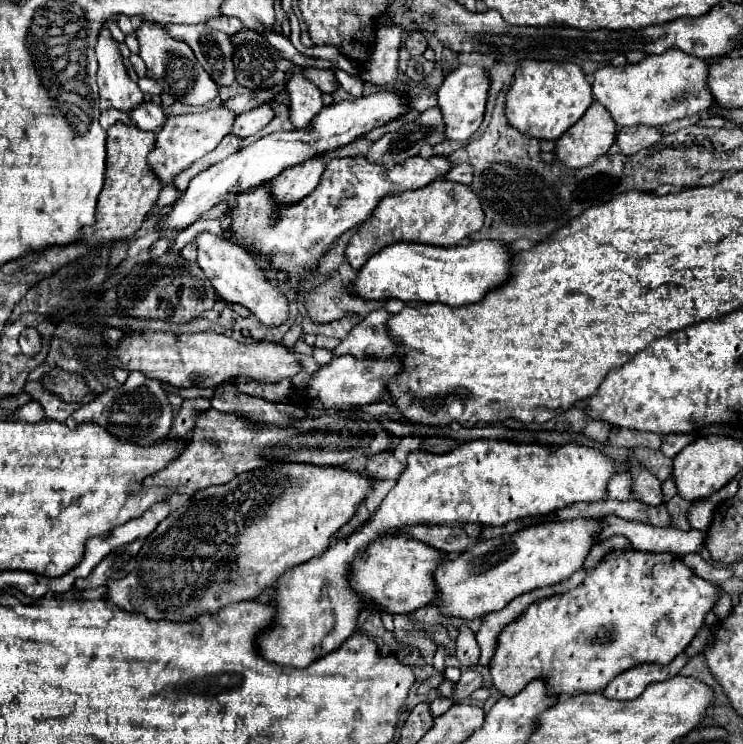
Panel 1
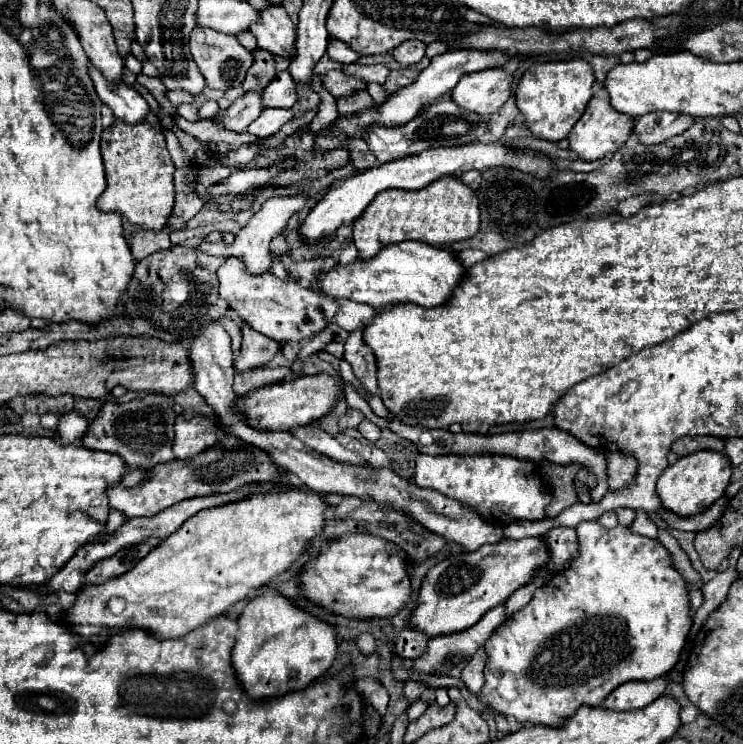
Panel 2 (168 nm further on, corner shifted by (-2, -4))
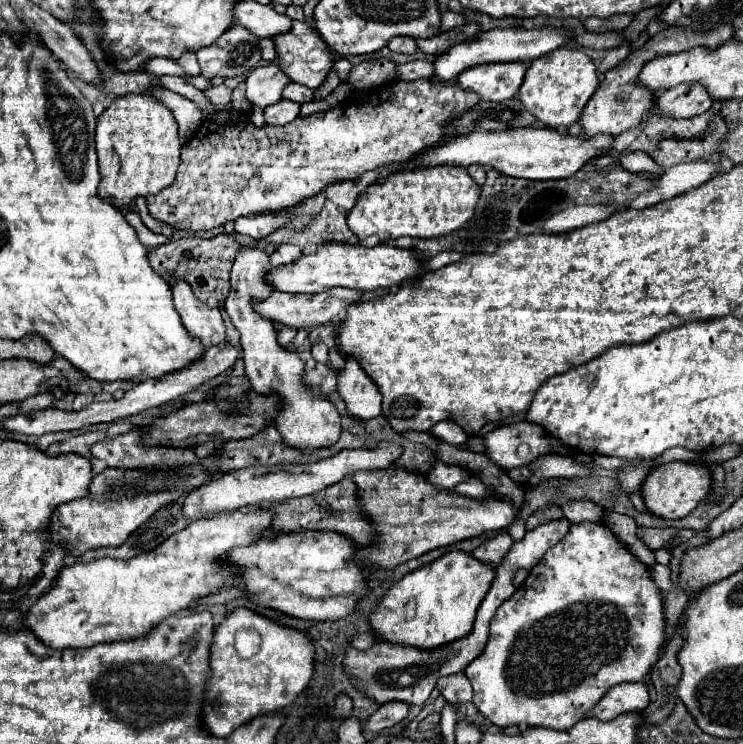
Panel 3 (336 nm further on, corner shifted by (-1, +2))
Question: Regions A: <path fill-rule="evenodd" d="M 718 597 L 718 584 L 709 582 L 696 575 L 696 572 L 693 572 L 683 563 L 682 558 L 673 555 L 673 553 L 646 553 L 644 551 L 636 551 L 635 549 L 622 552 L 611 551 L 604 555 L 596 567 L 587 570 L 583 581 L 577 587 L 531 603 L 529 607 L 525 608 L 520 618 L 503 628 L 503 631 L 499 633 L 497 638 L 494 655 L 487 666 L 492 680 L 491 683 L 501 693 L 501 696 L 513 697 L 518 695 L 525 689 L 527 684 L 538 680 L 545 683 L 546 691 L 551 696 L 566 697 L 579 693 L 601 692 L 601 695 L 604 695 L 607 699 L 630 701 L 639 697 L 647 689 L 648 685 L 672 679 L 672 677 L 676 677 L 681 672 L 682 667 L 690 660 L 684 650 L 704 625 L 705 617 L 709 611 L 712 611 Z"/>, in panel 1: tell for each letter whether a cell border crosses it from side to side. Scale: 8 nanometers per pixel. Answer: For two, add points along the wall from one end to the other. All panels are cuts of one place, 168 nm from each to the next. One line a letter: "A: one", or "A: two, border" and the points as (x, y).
A: two, border (683, 652), (679, 652), (667, 664), (639, 663), (628, 668), (618, 674), (599, 691)

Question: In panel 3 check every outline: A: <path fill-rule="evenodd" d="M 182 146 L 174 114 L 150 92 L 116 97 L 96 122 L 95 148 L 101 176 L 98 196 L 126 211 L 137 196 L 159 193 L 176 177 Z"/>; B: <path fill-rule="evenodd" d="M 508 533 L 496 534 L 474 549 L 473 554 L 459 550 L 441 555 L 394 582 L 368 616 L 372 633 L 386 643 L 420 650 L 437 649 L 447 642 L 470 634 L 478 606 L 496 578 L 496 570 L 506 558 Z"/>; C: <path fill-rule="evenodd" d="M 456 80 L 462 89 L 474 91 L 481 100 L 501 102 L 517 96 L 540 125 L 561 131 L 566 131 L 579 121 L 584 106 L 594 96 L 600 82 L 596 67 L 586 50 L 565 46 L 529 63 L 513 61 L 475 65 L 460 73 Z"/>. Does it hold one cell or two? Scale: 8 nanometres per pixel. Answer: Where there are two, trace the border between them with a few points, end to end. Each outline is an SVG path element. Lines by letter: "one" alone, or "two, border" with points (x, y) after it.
A: one
B: two, border (473, 554), (477, 560), (489, 563), (496, 569)
C: two, border (528, 63), (523, 79), (517, 95)

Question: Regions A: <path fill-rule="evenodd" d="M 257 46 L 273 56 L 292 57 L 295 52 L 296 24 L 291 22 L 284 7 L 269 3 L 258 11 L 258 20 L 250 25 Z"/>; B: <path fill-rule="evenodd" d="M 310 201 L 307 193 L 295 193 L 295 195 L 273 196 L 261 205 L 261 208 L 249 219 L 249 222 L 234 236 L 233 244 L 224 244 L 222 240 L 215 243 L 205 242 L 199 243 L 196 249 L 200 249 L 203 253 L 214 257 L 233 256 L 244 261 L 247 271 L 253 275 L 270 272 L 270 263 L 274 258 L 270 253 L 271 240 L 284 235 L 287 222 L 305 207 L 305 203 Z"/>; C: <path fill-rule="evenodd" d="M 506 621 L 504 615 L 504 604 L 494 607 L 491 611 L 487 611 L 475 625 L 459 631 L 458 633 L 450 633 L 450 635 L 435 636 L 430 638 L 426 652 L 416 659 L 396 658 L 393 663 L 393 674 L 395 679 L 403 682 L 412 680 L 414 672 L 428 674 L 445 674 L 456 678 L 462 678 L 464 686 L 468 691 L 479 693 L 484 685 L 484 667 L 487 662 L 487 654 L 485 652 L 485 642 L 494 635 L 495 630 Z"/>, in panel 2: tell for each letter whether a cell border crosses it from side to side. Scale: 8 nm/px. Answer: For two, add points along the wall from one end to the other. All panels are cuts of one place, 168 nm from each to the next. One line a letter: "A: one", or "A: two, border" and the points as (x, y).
A: one
B: one
C: two, border (483, 646), (468, 660), (460, 672), (460, 677)

